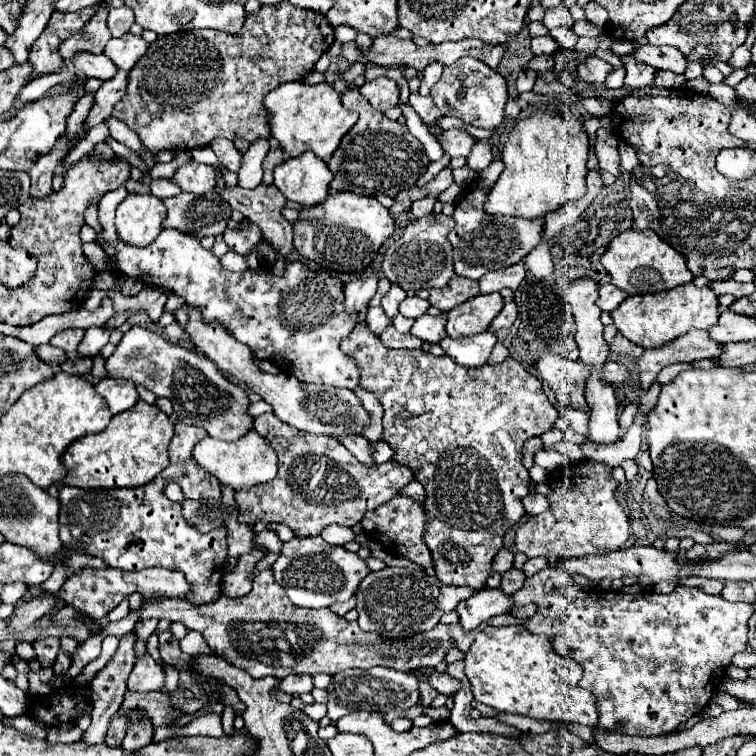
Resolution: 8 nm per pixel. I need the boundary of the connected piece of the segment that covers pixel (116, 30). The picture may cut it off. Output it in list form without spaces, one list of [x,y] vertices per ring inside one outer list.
[[[119,7],[119,9],[111,9],[109,11],[109,31],[113,37],[121,37],[125,33],[129,33],[129,27],[135,23],[133,19],[133,11],[129,7]]]

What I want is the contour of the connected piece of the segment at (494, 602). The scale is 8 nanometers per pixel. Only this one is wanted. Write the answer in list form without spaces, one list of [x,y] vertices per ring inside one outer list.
[[[481,589],[469,599],[461,601],[455,611],[461,617],[463,631],[469,633],[497,615],[511,613],[513,607],[515,607],[513,597],[501,593],[501,589]]]

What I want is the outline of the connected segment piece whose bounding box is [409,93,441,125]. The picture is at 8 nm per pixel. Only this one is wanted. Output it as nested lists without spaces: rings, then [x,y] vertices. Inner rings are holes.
[[[411,93],[409,95],[409,103],[425,123],[433,123],[435,125],[435,121],[441,117],[441,113],[437,111],[437,107],[435,107],[431,97],[421,97],[419,93]]]

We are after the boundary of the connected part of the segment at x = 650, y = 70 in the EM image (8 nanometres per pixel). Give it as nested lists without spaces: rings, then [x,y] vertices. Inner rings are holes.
[[[623,55],[621,59],[623,59],[625,71],[627,71],[627,75],[625,75],[625,85],[627,87],[641,89],[641,87],[649,87],[655,81],[655,75],[657,75],[655,67],[647,65],[647,63],[639,63],[629,55]]]

